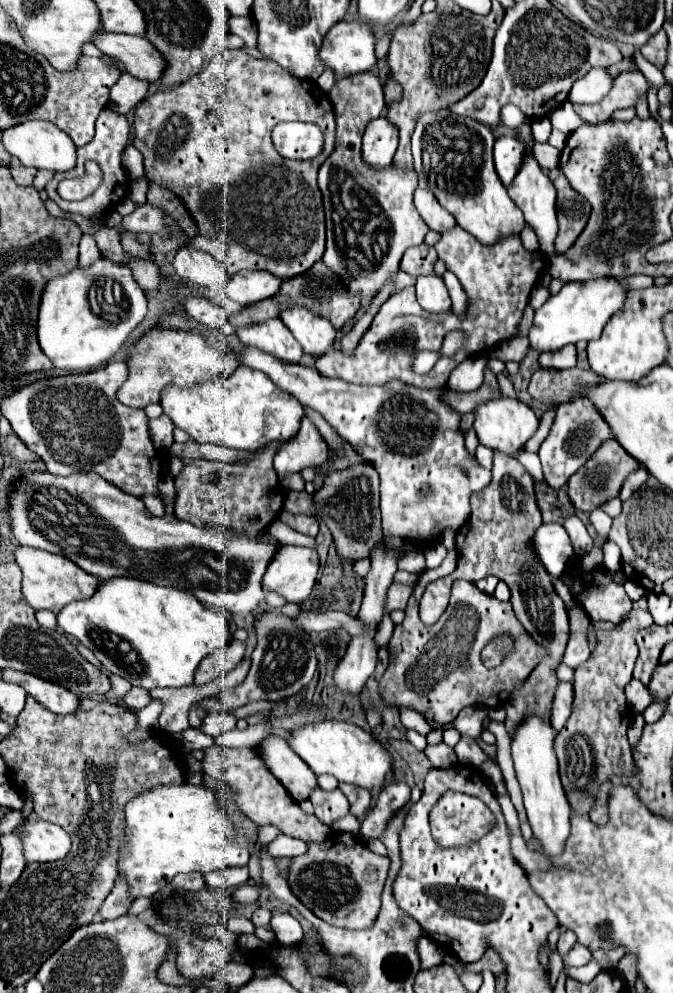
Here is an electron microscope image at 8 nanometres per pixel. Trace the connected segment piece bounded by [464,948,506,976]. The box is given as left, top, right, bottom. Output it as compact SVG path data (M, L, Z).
M488 948L478 962L464 964L464 970L476 972L476 974L482 974L484 970L490 970L494 976L504 976L506 974L506 964L504 964L504 960L500 958L500 954L494 948Z

